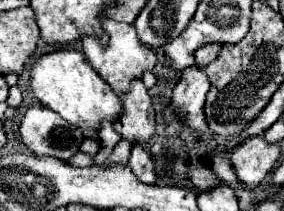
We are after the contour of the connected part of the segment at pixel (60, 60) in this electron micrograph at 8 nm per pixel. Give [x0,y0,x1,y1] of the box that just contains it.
[30,50,122,136]

